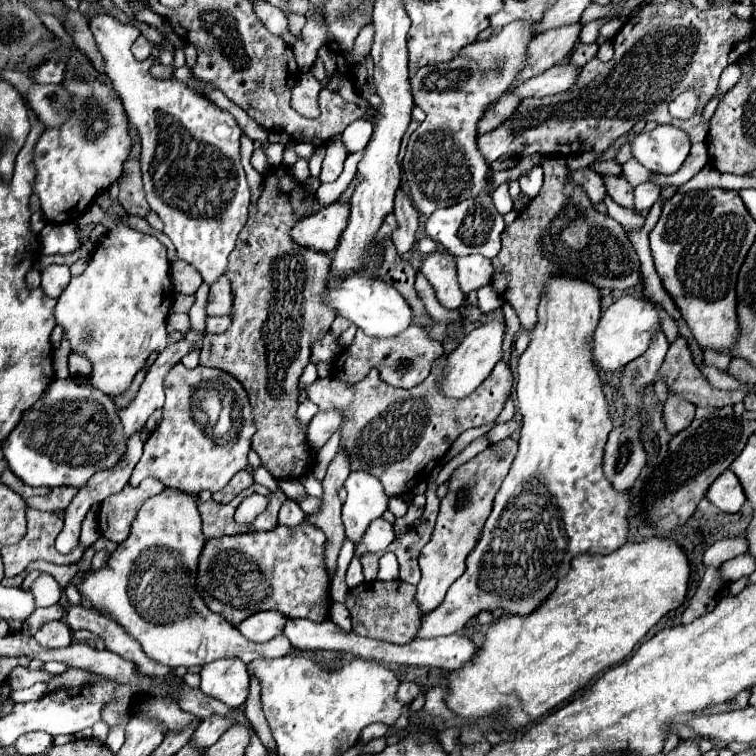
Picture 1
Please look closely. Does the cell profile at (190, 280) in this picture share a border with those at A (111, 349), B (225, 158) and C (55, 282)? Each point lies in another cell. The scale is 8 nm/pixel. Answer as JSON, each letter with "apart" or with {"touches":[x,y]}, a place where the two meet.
{"A":{"touches":[170,279]},"B":{"touches":[193,266]},"C":"apart"}

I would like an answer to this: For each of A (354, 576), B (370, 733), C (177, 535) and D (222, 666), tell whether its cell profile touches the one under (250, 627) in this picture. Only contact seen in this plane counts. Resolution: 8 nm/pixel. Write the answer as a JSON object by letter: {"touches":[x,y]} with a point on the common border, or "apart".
{"A":"apart","B":"apart","C":{"touches":[256,642]},"D":"apart"}

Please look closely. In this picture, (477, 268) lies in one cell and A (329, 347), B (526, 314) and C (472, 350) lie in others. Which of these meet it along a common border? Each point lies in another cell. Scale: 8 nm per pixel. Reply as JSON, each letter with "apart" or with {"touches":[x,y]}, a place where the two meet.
{"A":"apart","B":{"touches":[492,271]},"C":"apart"}

